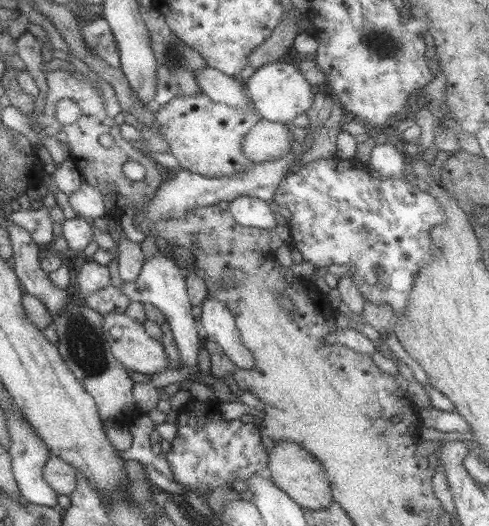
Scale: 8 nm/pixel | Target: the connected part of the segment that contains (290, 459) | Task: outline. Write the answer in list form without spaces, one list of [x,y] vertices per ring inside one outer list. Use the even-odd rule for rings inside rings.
[[[281,441],[272,448],[266,475],[303,509],[319,510],[331,504],[332,492],[325,469],[308,450],[294,442]]]

